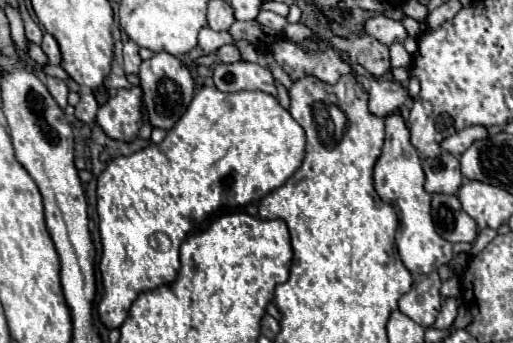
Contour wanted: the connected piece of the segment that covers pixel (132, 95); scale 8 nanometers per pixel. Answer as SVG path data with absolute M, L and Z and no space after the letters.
M140 87L118 89L118 93L98 109L96 123L102 127L106 137L126 143L138 137L138 131L144 123L142 95L144 93Z

